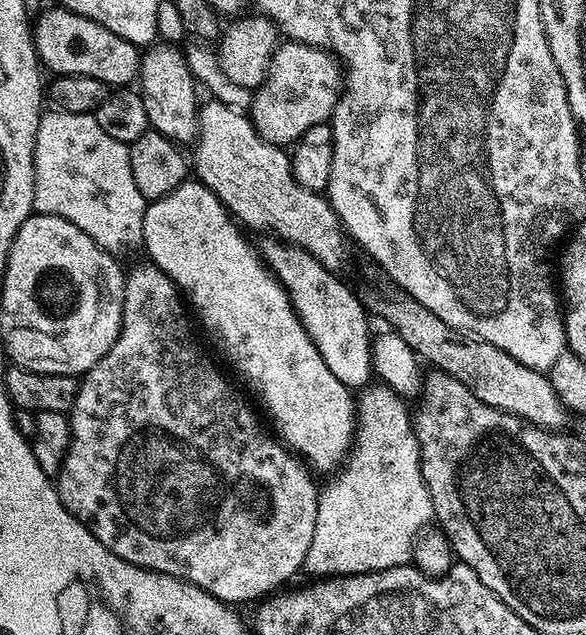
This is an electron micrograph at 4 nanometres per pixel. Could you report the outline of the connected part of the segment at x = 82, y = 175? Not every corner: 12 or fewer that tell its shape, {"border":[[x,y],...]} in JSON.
{"border":[[45,111],[33,209],[113,254],[149,201],[95,115]]}

